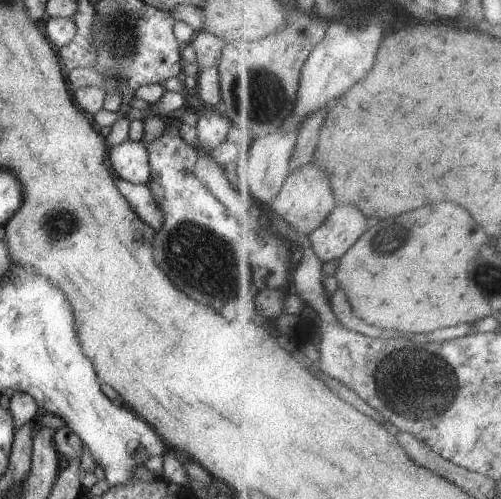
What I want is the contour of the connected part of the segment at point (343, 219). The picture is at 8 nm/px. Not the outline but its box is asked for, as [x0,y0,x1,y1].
[309,205,370,262]

